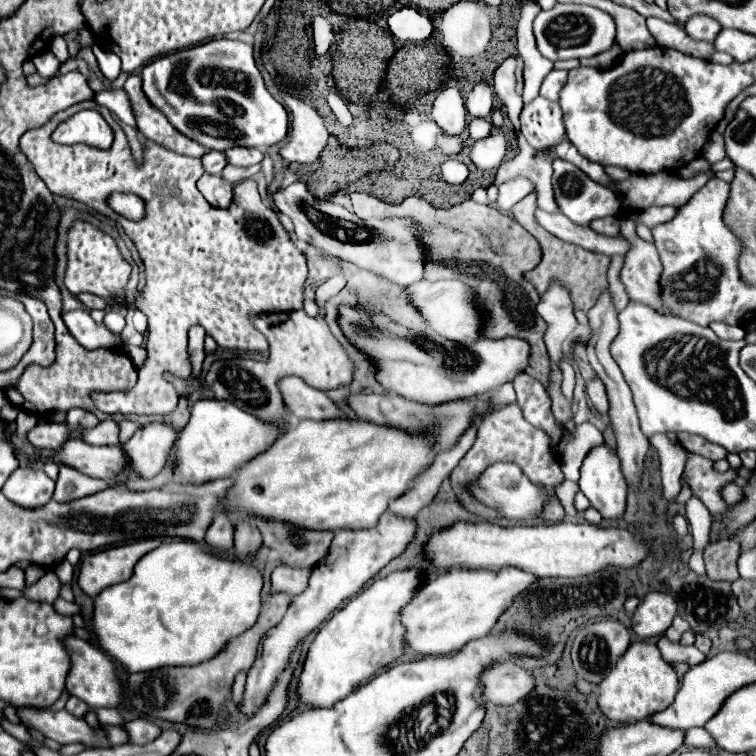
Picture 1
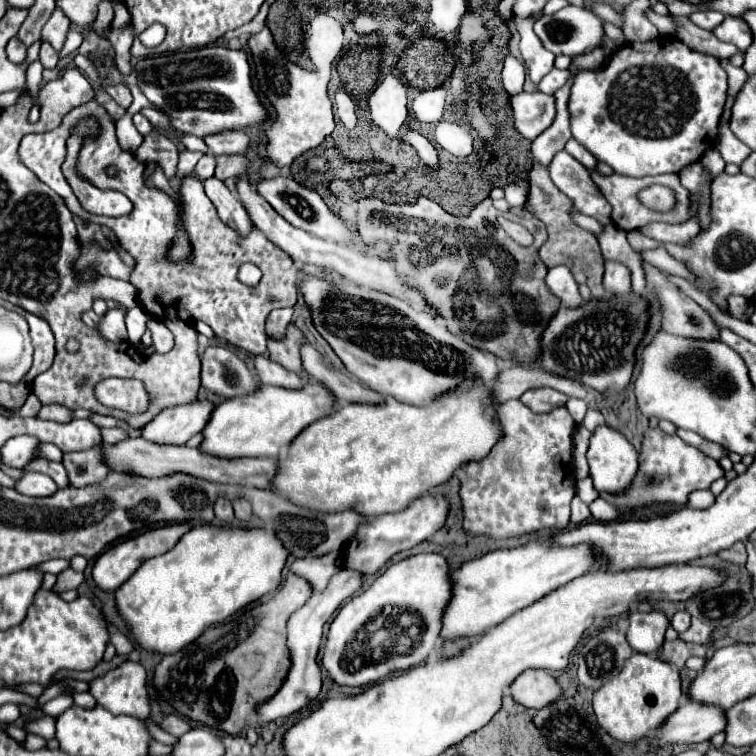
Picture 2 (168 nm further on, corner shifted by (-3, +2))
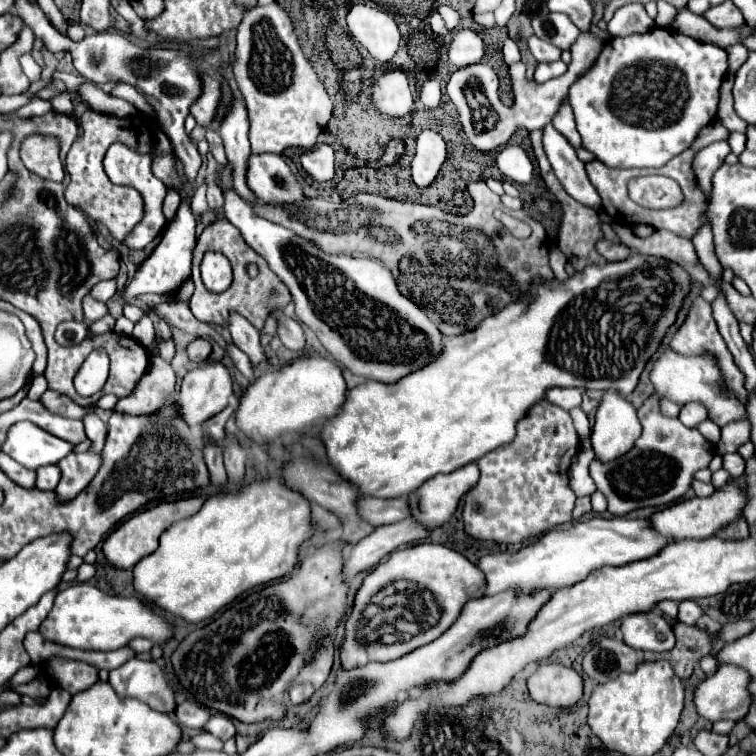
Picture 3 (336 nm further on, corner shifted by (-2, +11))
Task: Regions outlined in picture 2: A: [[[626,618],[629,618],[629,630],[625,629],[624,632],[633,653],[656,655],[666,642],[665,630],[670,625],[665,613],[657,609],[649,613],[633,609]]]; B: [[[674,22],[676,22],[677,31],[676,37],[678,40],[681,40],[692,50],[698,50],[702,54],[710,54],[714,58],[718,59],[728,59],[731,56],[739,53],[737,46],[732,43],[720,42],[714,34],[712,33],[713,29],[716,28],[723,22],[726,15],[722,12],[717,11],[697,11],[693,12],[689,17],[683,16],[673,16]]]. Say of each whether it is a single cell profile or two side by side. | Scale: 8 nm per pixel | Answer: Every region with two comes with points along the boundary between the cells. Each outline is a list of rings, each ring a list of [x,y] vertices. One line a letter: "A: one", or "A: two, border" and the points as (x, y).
A: one
B: two, border (687, 17), (701, 28), (711, 31)

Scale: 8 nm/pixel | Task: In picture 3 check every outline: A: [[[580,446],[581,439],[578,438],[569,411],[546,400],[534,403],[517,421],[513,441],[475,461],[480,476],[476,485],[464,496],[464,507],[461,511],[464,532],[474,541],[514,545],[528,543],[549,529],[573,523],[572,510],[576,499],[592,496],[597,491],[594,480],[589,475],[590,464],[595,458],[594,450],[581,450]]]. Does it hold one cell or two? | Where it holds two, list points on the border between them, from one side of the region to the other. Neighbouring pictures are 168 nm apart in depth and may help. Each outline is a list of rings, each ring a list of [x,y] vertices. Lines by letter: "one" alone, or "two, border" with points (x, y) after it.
A: two, border (579, 448), (573, 456), (568, 470), (569, 484), (577, 497)

